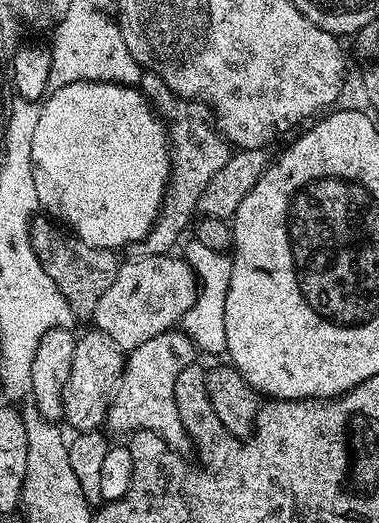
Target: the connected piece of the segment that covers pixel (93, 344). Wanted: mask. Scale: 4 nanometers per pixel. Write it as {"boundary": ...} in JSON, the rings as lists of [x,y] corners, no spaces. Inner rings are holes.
{"boundary":[[[89,330],[85,336],[81,335],[77,339],[74,362],[70,362],[70,378],[64,387],[63,423],[68,423],[77,433],[95,431],[105,423],[112,393],[124,372],[125,359],[125,353],[101,332]]]}

